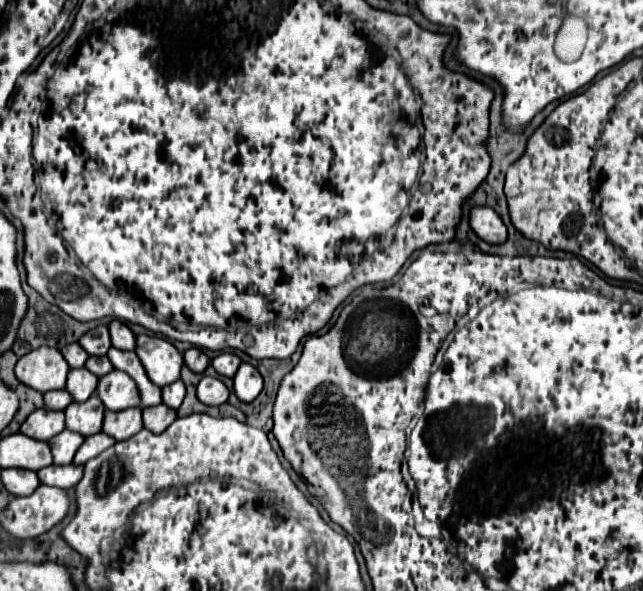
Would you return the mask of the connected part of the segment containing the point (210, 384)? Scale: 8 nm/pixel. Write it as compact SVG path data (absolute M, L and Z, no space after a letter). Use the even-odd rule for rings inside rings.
M204 376L198 384L198 400L206 406L220 406L228 400L228 388L218 378Z

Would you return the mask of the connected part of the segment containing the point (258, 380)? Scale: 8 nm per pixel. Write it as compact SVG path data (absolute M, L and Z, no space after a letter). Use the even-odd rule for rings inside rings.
M240 364L234 376L234 392L242 402L252 402L262 392L262 376L250 364Z

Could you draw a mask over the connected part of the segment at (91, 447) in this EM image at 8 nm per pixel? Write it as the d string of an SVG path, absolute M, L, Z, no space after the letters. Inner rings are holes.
M98 432L96 436L88 436L88 438L84 440L82 448L76 452L74 464L78 464L78 466L80 466L80 464L86 464L86 462L92 460L94 456L98 456L98 454L102 454L106 448L110 448L114 442L116 442L116 440L110 438L110 436L106 436L104 432Z

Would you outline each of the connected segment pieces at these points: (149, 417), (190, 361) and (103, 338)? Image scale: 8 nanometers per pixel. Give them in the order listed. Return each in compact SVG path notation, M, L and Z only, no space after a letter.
M166 404L142 408L142 414L144 414L144 428L154 432L154 434L164 432L176 420L176 410L168 408Z
M190 348L184 352L184 362L192 372L204 372L210 364L210 358L200 348Z
M98 326L90 332L86 332L82 338L80 338L80 346L90 354L90 356L104 356L108 352L108 348L112 346L110 344L110 334L108 334L108 328L106 326Z

